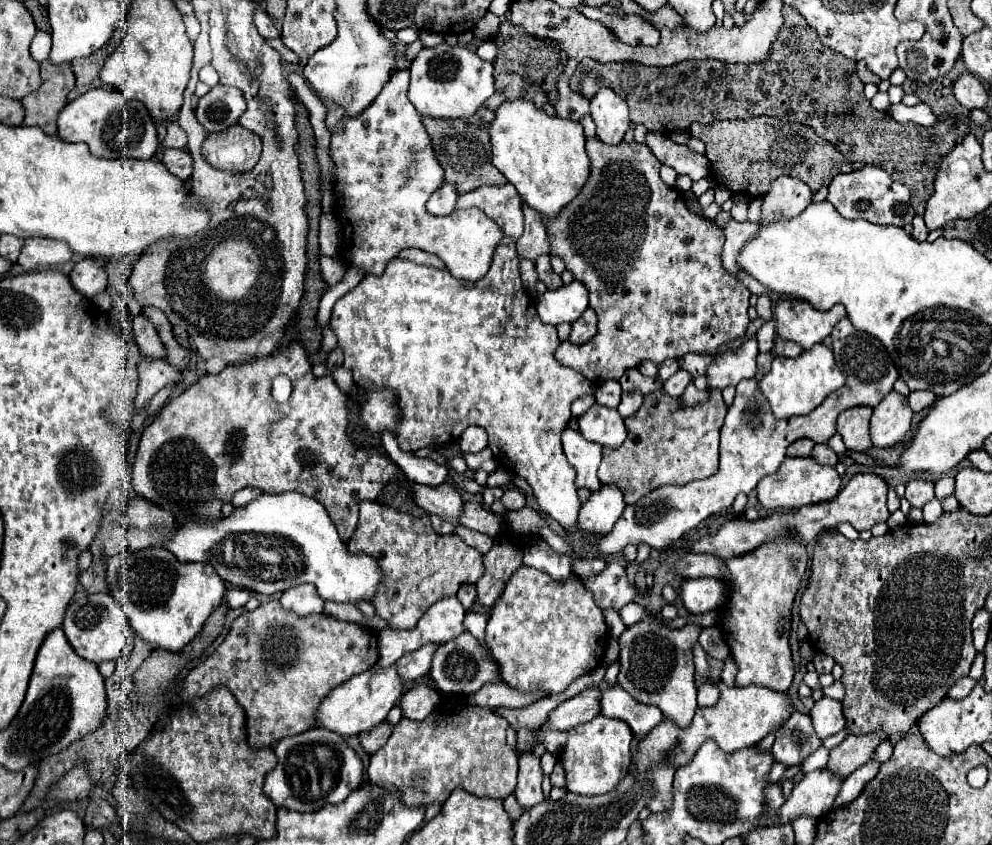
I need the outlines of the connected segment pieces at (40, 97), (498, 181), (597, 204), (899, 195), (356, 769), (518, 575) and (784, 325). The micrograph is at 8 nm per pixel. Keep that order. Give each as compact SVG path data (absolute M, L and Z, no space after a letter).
M50 61L40 63L40 71L40 89L22 99L22 105L26 109L24 125L36 125L48 135L56 135L56 117L66 105L66 95L74 87L74 73L70 69L70 63L52 65Z
M486 107L478 109L472 117L466 119L434 119L422 117L426 133L432 139L434 155L444 169L444 181L452 185L456 191L466 193L482 185L504 185L504 175L492 165L492 151L490 151L490 135L488 125L492 123L494 113Z
M588 139L586 141L586 151L588 151L588 157L592 161L590 179L584 185L584 191L570 205L566 205L560 211L558 219L550 219L546 223L546 231L548 231L548 239L550 239L550 253L560 255L564 259L564 263L566 263L566 269L572 271L574 279L580 281L588 289L588 293L590 293L590 307L596 307L596 315L598 315L598 333L588 343L577 346L566 340L568 335L570 335L572 325L570 323L560 323L558 325L558 337L562 339L562 342L560 347L556 349L556 353L554 353L556 361L566 365L566 367L572 367L572 369L580 371L590 381L600 383L600 381L606 381L606 379L620 379L626 369L638 367L644 359L650 359L650 361L660 365L666 359L680 359L686 353L714 353L720 345L742 337L746 327L748 327L748 323L750 323L750 319L748 319L750 291L734 275L728 275L728 271L724 271L724 267L722 267L722 259L720 259L722 245L724 245L722 229L712 225L712 221L700 217L698 213L692 213L686 207L682 195L678 191L674 191L672 187L668 187L660 179L660 161L642 143L632 141L632 143L620 143L618 147L610 147L606 143L600 143L600 139Z
M864 165L862 169L854 169L850 173L840 173L828 185L828 201L838 209L842 217L854 219L862 217L876 225L896 225L906 227L914 219L914 209L910 203L910 191L902 183L894 181L882 167Z
M312 727L300 735L284 737L274 751L278 765L266 775L264 793L274 801L276 807L302 813L318 811L328 803L344 801L362 783L362 761L354 749L348 747L346 739L332 731Z
M522 565L512 573L502 595L492 605L486 627L486 641L500 665L500 675L508 687L514 687L522 693L542 691L548 695L558 695L576 677L590 673L602 661L608 643L608 629L600 607L596 607L594 599L588 595L588 591L584 591L584 587L572 581L560 585L552 577L544 575L544 571Z
M784 299L774 305L776 333L782 339L800 343L804 349L812 349L832 333L832 327L846 315L842 305L834 305L828 311L818 311L814 305L802 299Z

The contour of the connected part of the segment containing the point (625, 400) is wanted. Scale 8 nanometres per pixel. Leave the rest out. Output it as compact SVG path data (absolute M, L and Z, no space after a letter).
M630 391L630 393L622 393L622 403L618 405L618 413L622 417L628 417L628 415L634 415L636 409L642 405L642 399L644 395L640 391Z

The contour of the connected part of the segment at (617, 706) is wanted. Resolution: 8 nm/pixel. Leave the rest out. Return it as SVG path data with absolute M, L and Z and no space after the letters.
M620 685L602 693L602 715L626 721L638 739L662 721L662 711L658 707L636 701Z

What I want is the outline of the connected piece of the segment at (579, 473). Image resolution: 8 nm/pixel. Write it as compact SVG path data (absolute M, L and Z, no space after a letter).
M570 427L562 433L562 447L568 461L576 469L576 487L588 487L590 491L598 491L600 481L596 471L600 465L602 447L586 441L576 429Z

